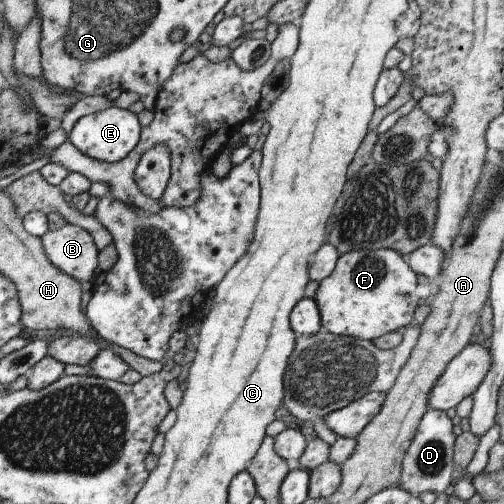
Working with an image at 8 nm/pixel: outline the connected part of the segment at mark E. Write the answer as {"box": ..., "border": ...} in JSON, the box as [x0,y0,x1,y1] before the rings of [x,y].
{"box":[67,106,140,163],"border":[[[109,106],[109,108],[78,118],[67,136],[67,141],[80,153],[86,154],[92,159],[114,163],[133,150],[133,147],[139,142],[139,137],[140,127],[137,115],[132,113],[129,108]]]}

